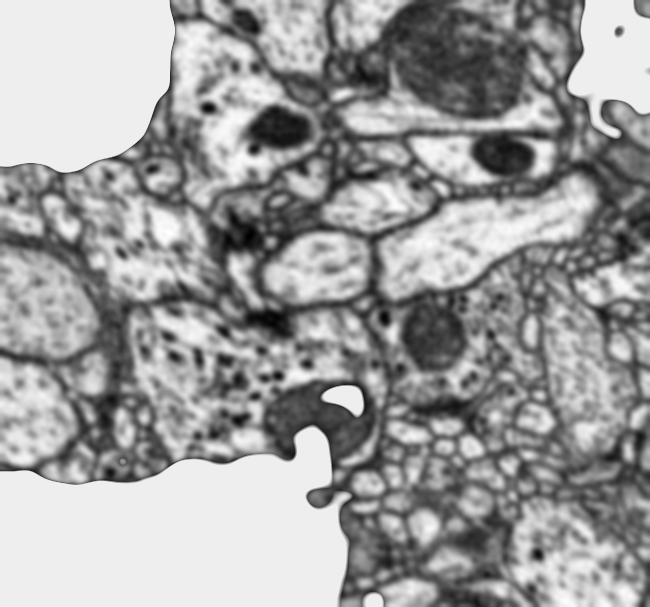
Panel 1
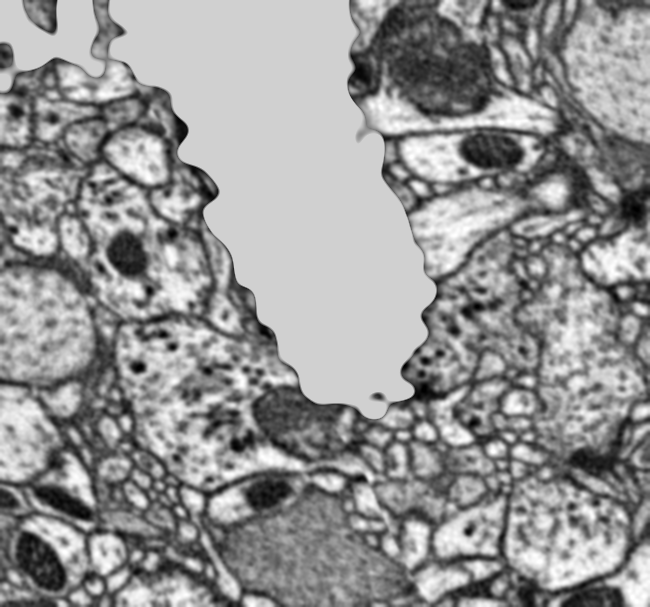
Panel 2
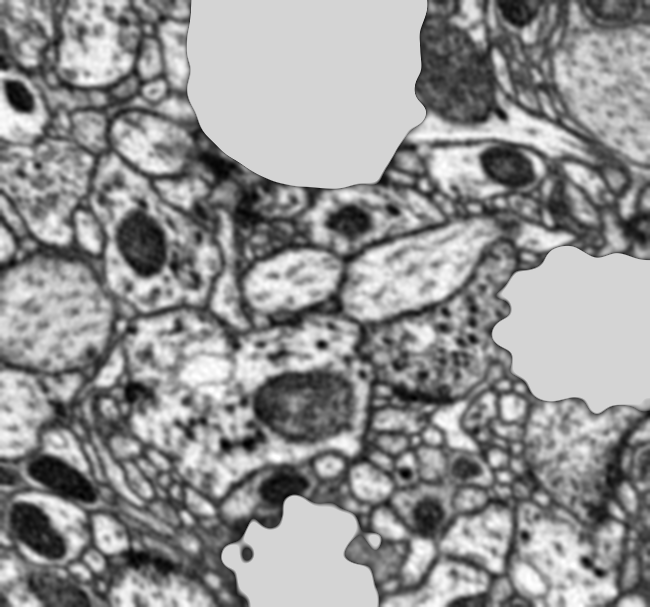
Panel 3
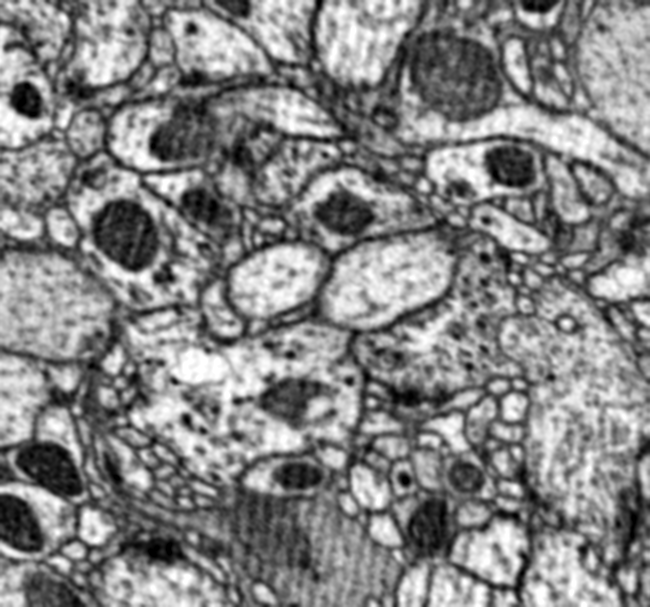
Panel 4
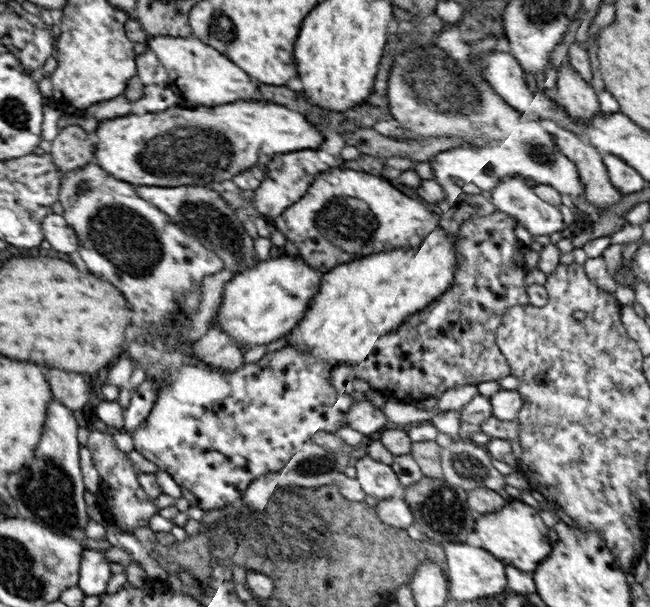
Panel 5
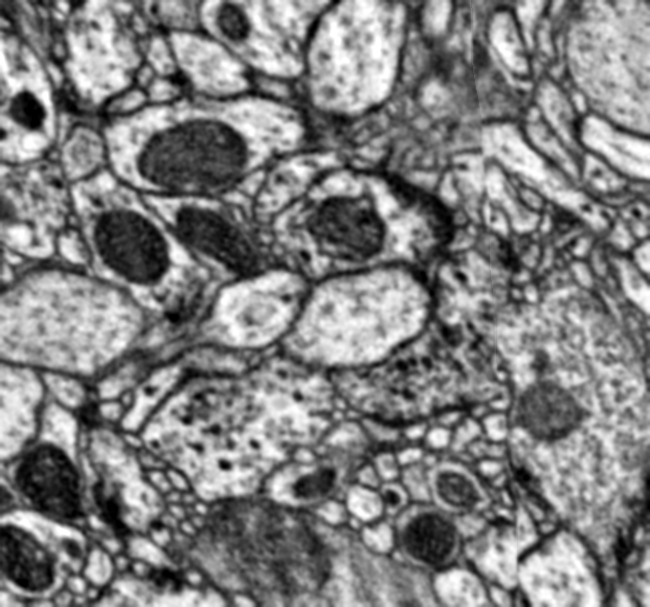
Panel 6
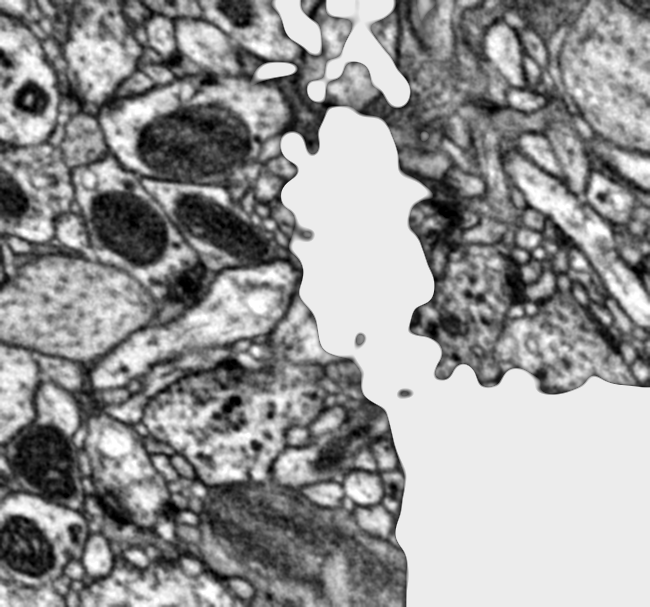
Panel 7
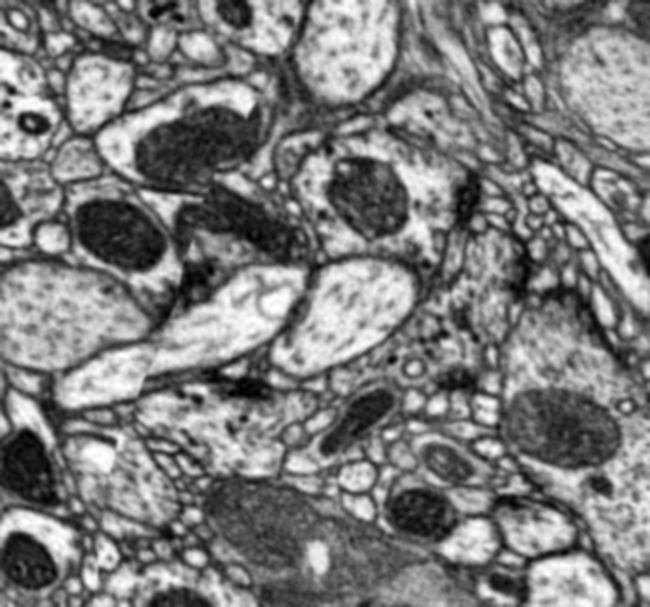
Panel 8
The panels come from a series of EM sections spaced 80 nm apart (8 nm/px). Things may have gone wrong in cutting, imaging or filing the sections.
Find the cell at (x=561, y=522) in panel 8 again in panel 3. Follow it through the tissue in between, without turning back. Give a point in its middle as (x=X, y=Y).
(x=484, y=538)

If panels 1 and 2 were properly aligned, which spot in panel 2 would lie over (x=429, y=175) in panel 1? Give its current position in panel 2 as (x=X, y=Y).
(x=404, y=173)

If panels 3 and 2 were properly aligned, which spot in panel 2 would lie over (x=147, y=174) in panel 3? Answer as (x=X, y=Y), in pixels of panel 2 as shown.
(x=141, y=185)

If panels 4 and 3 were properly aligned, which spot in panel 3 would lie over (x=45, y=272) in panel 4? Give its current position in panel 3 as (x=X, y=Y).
(x=68, y=278)

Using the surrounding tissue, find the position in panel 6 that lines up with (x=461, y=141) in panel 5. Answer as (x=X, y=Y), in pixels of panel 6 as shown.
(x=469, y=139)

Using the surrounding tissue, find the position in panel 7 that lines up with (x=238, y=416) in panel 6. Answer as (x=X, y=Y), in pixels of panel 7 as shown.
(x=238, y=402)

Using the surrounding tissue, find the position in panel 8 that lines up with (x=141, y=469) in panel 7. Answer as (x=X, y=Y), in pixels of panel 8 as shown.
(x=139, y=464)

